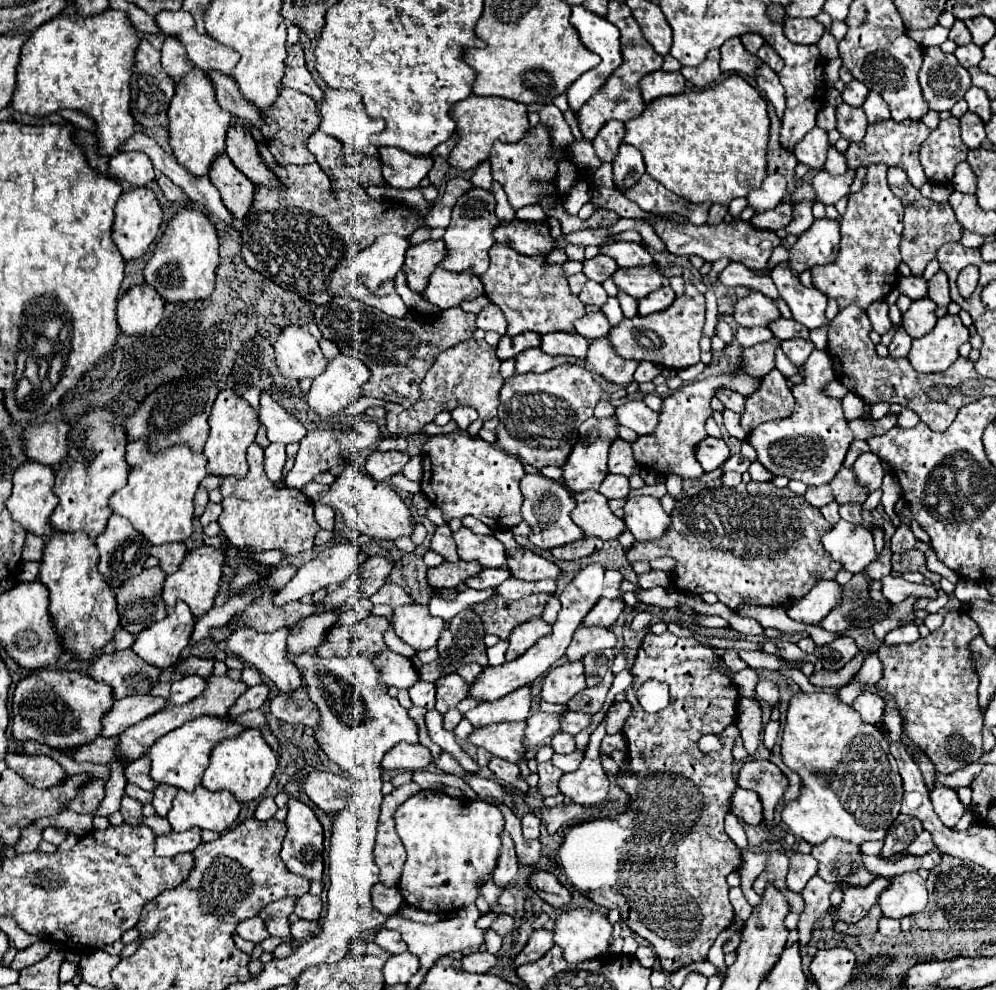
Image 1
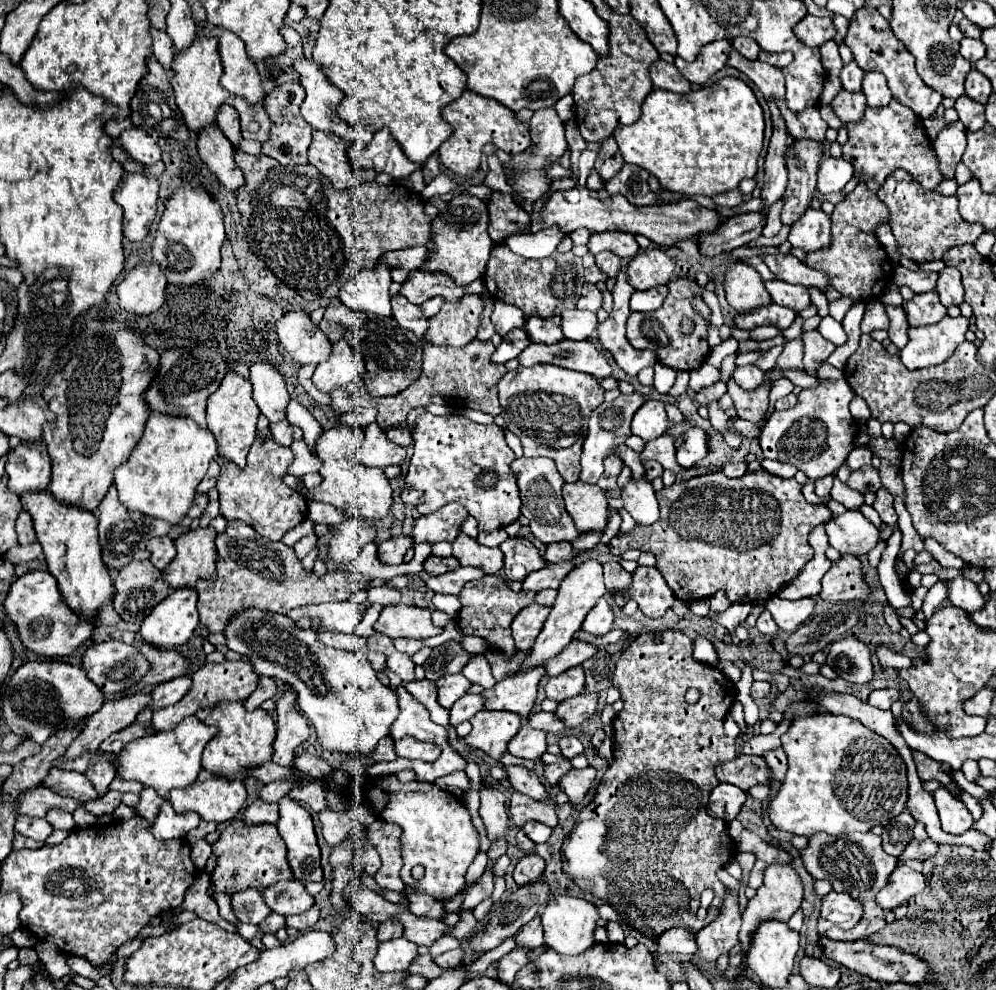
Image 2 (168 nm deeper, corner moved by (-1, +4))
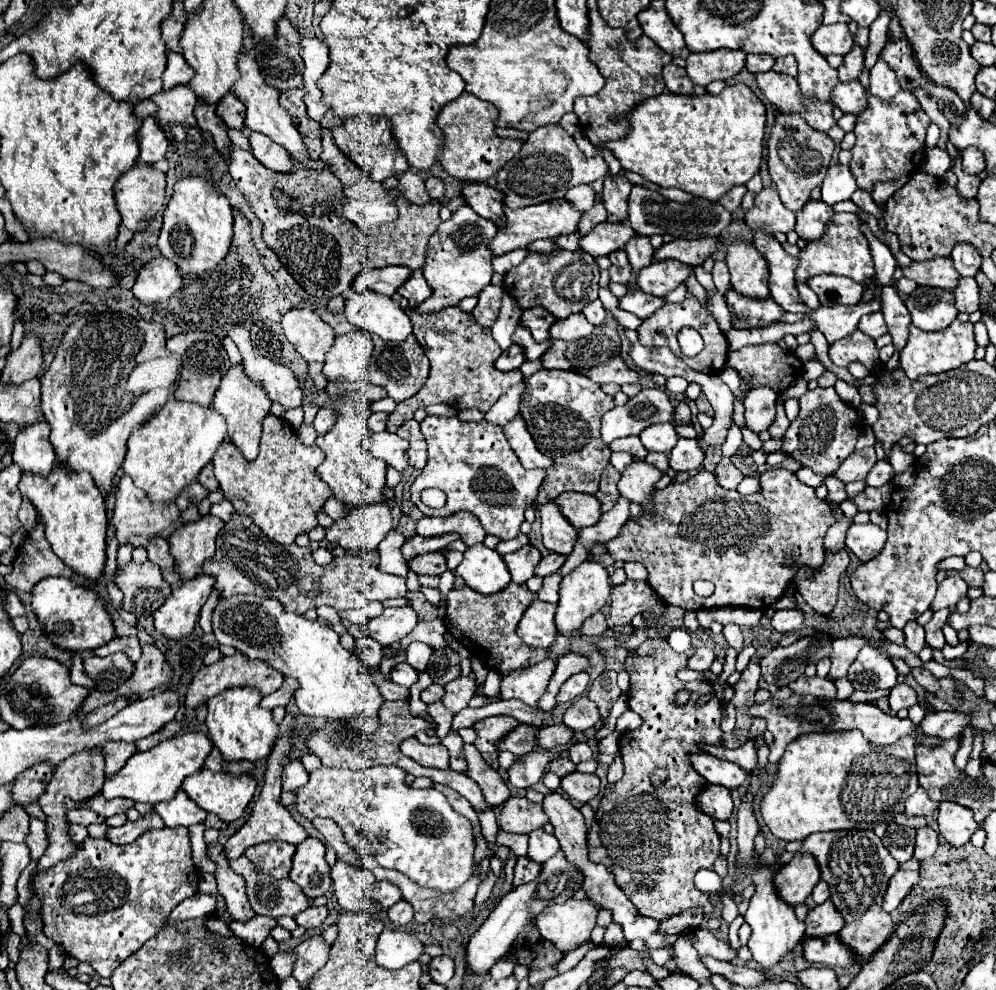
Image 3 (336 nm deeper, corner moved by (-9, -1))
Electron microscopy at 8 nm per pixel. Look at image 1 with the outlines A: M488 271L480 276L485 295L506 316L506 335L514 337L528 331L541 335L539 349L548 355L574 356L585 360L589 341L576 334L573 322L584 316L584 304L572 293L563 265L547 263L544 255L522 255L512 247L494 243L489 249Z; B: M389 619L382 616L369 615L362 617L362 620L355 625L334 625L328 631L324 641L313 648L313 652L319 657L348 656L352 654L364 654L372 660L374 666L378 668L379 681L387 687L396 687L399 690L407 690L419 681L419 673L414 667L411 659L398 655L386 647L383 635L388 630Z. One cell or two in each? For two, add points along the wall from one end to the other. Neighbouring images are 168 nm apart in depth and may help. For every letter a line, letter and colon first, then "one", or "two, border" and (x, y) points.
A: two, border (574, 332), (554, 330), (541, 335)
B: one

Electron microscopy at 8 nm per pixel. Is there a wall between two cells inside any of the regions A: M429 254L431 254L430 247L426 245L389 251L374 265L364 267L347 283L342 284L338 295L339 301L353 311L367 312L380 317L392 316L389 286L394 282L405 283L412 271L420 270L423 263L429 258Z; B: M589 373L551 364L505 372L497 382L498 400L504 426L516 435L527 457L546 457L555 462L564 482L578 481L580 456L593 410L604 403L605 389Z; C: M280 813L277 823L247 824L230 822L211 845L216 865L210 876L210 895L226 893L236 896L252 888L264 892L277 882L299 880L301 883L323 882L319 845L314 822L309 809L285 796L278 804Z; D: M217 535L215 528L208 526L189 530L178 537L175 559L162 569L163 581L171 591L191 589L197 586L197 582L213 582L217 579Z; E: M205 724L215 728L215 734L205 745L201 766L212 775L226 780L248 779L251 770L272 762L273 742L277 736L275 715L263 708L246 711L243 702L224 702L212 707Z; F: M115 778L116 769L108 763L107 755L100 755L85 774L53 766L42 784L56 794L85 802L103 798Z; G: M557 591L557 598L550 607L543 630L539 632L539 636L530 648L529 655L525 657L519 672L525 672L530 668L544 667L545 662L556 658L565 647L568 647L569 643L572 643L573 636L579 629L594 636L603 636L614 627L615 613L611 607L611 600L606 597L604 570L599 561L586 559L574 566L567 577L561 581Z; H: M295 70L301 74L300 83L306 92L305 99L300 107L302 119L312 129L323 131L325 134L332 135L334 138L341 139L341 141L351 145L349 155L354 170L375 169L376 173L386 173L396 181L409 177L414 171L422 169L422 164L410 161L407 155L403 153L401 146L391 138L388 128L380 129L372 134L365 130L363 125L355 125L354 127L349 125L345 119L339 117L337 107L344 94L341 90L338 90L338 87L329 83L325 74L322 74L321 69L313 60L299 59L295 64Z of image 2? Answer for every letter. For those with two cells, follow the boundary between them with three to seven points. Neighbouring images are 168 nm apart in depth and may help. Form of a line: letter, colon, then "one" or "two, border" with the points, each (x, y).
A: two, border (380, 260), (389, 266), (393, 282)
B: one
C: two, border (276, 824), (278, 834), (286, 849), (286, 861), (292, 870), (294, 879)
D: one
E: one
F: two, border (84, 774), (92, 786), (98, 797)
G: two, border (605, 596), (602, 596), (588, 611), (580, 626), (581, 628)
H: two, border (373, 134), (372, 139), (364, 145), (356, 143), (351, 145)

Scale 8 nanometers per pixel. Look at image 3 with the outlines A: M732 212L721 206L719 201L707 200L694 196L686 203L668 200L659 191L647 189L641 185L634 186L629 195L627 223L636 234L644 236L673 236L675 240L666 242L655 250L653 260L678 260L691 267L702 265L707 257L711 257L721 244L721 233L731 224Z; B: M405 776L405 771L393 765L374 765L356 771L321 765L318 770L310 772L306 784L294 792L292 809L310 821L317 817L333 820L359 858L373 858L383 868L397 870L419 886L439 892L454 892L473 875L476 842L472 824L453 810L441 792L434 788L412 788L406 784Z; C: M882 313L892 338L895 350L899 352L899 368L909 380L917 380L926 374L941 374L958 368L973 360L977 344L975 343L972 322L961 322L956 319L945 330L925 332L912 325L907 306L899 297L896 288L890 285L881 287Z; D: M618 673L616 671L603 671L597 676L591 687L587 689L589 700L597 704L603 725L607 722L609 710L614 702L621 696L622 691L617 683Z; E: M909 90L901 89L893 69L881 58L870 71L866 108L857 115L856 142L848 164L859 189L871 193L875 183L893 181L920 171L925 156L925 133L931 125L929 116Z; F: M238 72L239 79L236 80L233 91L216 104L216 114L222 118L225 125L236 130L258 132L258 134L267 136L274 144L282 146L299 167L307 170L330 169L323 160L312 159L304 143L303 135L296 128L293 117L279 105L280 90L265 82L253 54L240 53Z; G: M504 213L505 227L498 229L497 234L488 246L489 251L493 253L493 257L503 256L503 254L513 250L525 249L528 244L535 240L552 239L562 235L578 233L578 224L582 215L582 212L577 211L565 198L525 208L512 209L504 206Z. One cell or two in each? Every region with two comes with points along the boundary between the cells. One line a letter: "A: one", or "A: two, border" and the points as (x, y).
A: two, border (719, 237), (713, 238), (708, 236), (690, 239), (678, 237), (675, 239)
B: one
C: two, border (911, 324), (908, 327), (906, 343), (899, 352)
D: one
E: two, border (902, 89), (889, 100), (882, 99), (871, 93), (868, 94)
F: two, border (234, 90), (236, 97), (245, 106), (243, 118), (245, 129)
G: one

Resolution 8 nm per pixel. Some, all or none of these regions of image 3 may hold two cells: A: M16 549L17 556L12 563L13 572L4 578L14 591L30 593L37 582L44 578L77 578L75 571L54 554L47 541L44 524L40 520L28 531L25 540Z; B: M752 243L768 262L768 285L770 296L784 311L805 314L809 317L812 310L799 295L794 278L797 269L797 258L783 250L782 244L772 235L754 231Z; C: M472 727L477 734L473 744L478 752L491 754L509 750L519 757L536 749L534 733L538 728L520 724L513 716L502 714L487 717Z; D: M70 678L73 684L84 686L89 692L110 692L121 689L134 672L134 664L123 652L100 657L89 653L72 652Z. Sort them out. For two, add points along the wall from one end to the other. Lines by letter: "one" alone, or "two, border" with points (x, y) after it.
A: one
B: one
C: two, border (519, 724), (506, 732), (496, 742), (495, 746), (498, 750)
D: two, border (83, 654), (82, 669), (92, 681), (95, 689)

